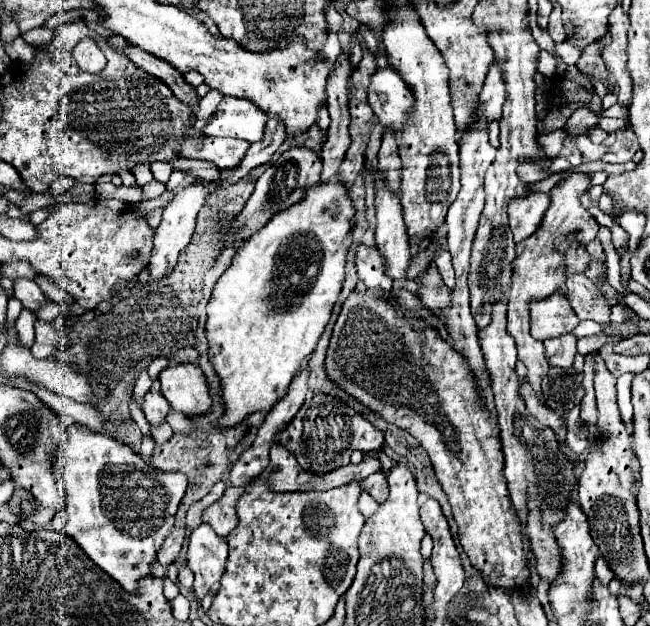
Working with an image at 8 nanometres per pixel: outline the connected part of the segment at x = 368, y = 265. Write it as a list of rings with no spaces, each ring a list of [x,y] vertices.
[[[358,245],[356,269],[358,269],[358,277],[366,287],[392,287],[390,279],[385,275],[383,257],[378,257],[376,249]]]

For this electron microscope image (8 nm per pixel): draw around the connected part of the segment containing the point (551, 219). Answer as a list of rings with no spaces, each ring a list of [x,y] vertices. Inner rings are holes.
[[[570,173],[566,179],[562,179],[558,185],[554,185],[550,189],[552,203],[544,213],[542,225],[526,241],[516,243],[518,261],[514,261],[514,287],[510,287],[510,293],[508,293],[510,303],[508,303],[508,327],[506,327],[506,331],[510,337],[514,337],[516,347],[518,347],[518,359],[528,369],[524,381],[530,383],[530,387],[540,397],[540,401],[542,401],[540,383],[546,377],[550,365],[546,361],[542,341],[534,339],[530,333],[528,307],[532,301],[540,301],[540,299],[556,293],[560,289],[560,285],[566,281],[566,263],[564,263],[566,257],[564,257],[564,253],[560,253],[554,247],[554,241],[558,237],[568,237],[568,239],[574,239],[578,245],[588,245],[590,241],[596,239],[600,225],[580,203],[580,197],[582,197],[582,193],[588,191],[588,187],[590,187],[590,175],[588,173]]]

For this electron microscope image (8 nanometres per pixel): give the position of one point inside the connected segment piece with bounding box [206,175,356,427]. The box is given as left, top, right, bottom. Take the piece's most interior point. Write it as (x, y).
(267, 311)

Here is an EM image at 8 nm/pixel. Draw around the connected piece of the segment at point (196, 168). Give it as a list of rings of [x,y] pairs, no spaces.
[[[177,157],[172,160],[171,165],[174,169],[180,169],[184,172],[191,173],[196,178],[207,181],[215,181],[220,177],[221,170],[208,161]]]

